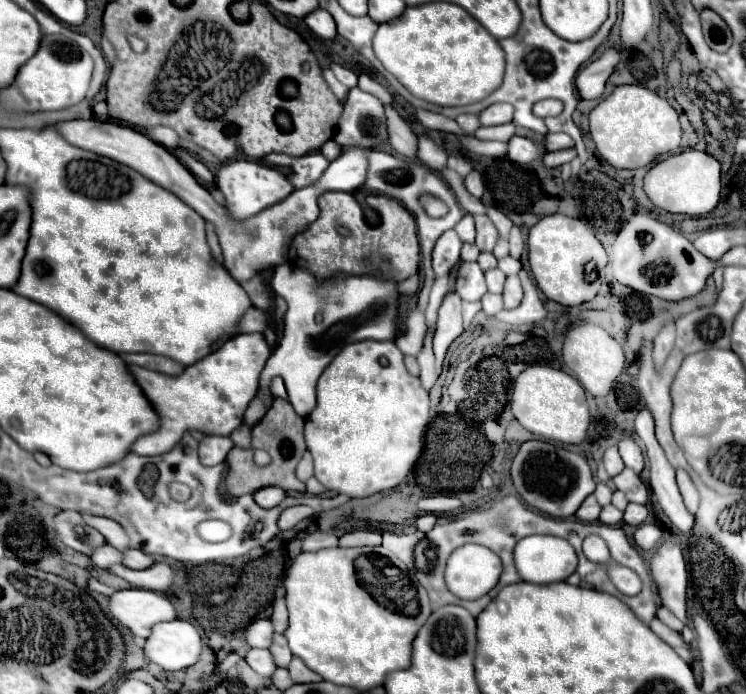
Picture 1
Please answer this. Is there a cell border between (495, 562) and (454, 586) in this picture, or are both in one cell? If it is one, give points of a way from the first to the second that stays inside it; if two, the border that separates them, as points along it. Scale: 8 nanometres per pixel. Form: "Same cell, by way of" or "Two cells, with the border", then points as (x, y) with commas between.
Same cell, by way of (471, 572)

